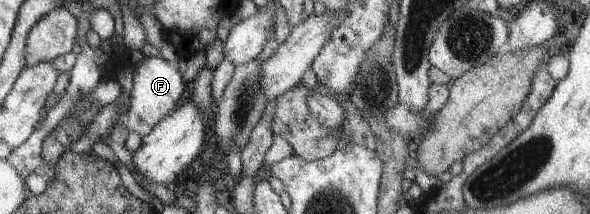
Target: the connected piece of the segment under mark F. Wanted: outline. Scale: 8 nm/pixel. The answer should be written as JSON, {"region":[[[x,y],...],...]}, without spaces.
{"region":[[[151,56],[145,60],[139,69],[134,69],[134,84],[131,93],[131,103],[126,116],[126,128],[128,133],[138,133],[145,137],[161,118],[170,114],[181,101],[181,95],[186,95],[188,89],[179,70],[173,69],[167,60],[160,56]]]}

